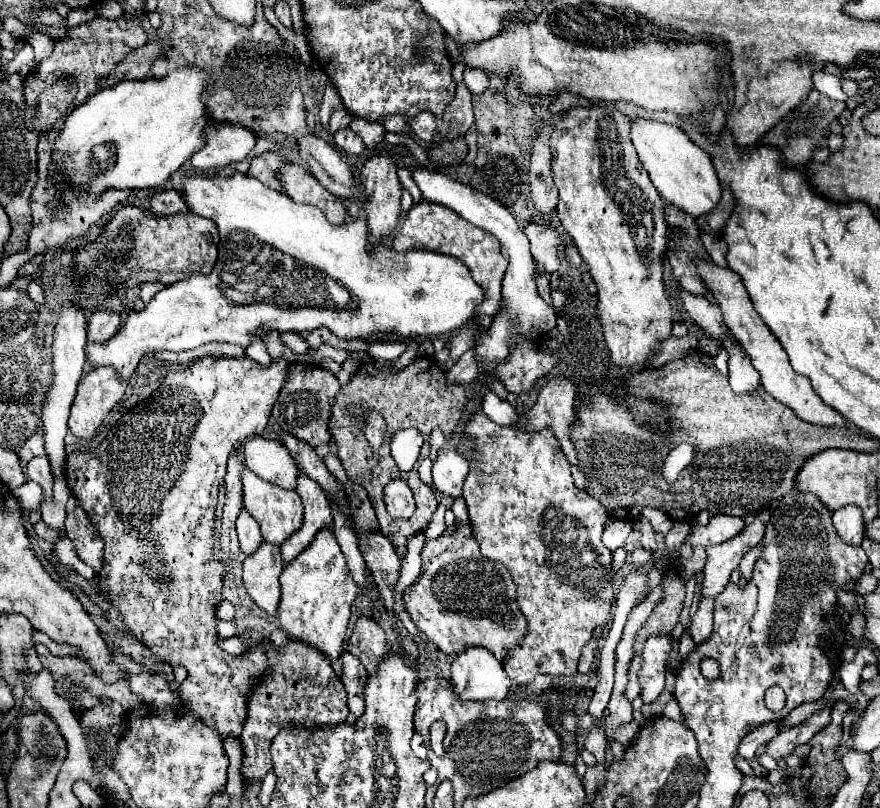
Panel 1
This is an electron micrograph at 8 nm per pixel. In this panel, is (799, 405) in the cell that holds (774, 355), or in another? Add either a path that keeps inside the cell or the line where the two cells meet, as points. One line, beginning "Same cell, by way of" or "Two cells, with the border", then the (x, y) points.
Same cell, by way of (778, 381)

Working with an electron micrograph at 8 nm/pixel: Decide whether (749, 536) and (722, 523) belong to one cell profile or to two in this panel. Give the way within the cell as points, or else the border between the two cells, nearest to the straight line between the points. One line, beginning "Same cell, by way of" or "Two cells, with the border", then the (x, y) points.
Two cells, with the border (707, 549), (709, 546), (716, 546), (725, 543), (727, 540), (733, 538), (733, 536), (736, 536), (745, 527), (747, 520)

